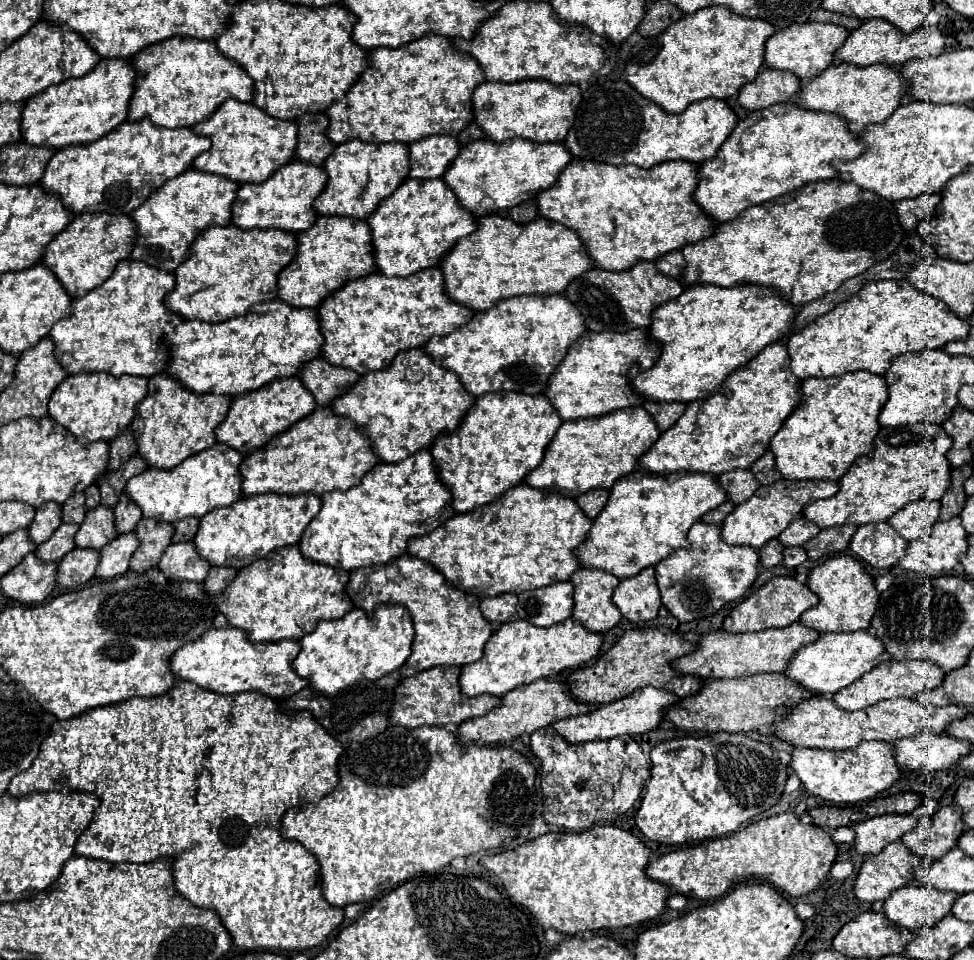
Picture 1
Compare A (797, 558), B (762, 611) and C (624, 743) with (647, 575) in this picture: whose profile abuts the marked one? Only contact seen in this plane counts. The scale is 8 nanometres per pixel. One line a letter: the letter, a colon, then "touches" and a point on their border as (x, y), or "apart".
A: apart
B: apart
C: apart

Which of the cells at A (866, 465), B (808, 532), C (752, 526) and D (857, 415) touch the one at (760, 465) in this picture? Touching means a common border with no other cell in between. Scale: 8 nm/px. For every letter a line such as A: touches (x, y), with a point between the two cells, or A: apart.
A: apart
B: apart
C: touches (770, 483)
D: touches (774, 463)

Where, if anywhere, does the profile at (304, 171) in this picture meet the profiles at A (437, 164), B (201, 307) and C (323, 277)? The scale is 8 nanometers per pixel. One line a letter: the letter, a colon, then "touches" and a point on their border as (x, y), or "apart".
A: apart
B: touches (261, 228)
C: touches (309, 228)

